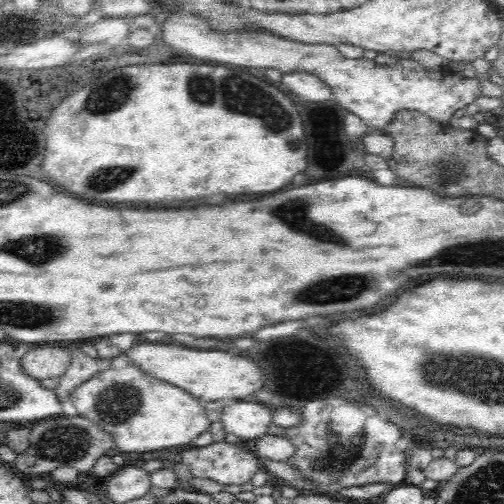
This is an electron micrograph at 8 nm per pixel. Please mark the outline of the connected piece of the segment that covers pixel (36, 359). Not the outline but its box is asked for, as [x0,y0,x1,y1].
[21,348,71,381]

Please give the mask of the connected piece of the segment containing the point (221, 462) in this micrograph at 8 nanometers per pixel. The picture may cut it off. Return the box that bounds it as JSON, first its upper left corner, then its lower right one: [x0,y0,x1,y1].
[181,441,263,486]

